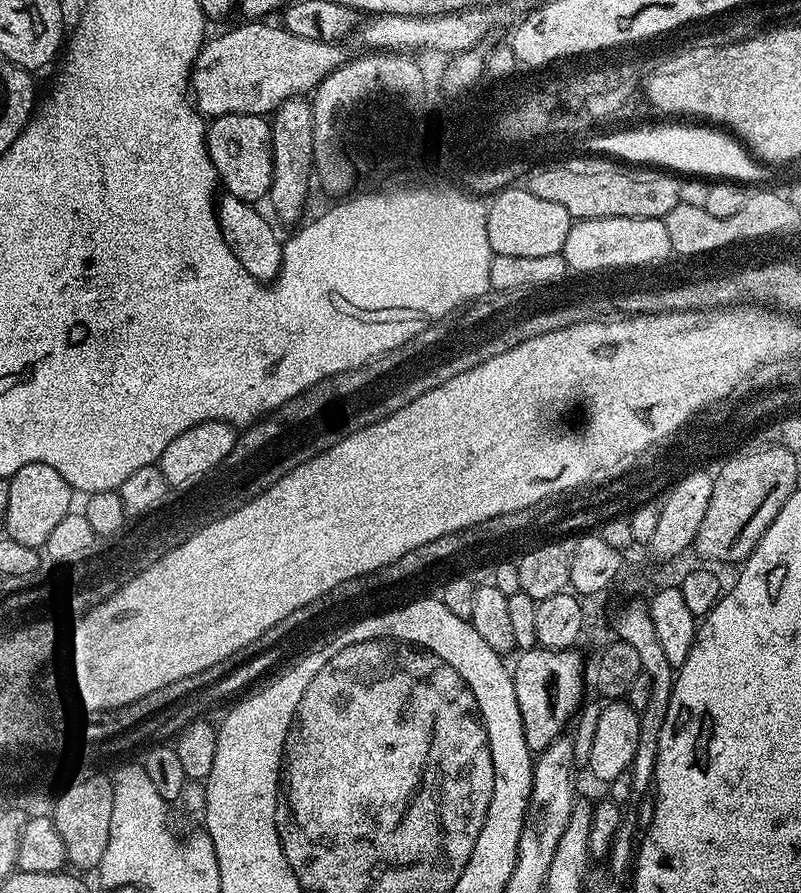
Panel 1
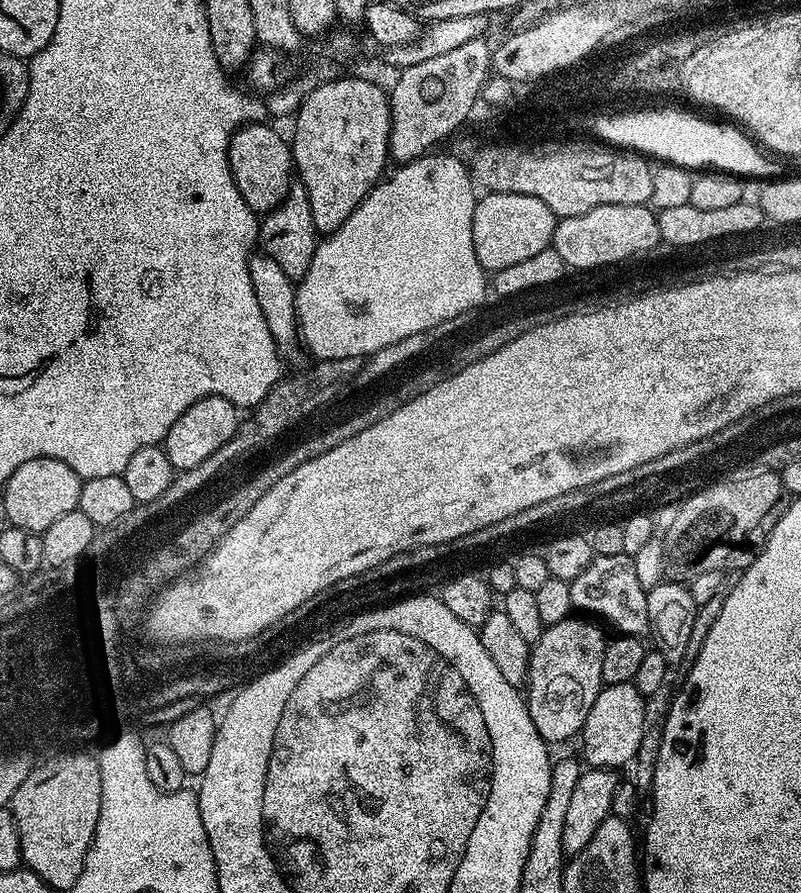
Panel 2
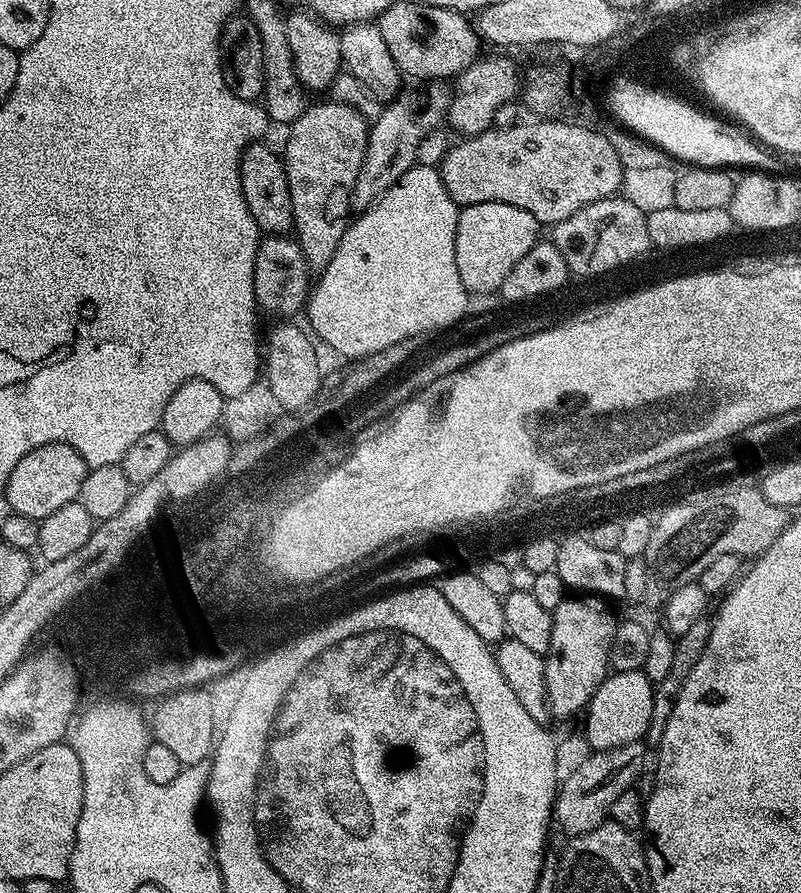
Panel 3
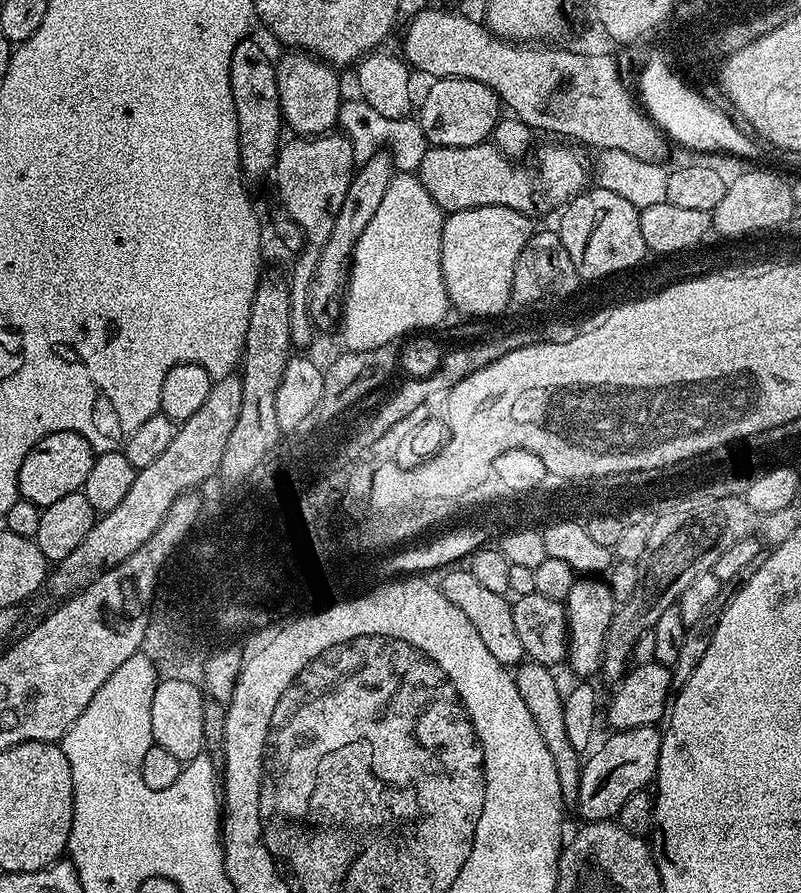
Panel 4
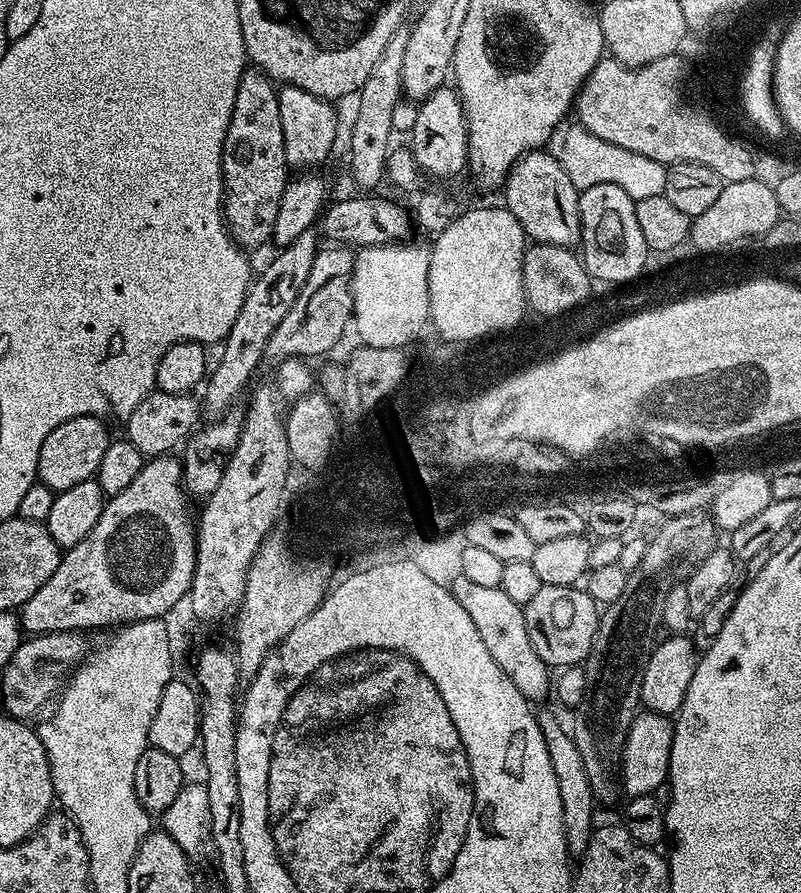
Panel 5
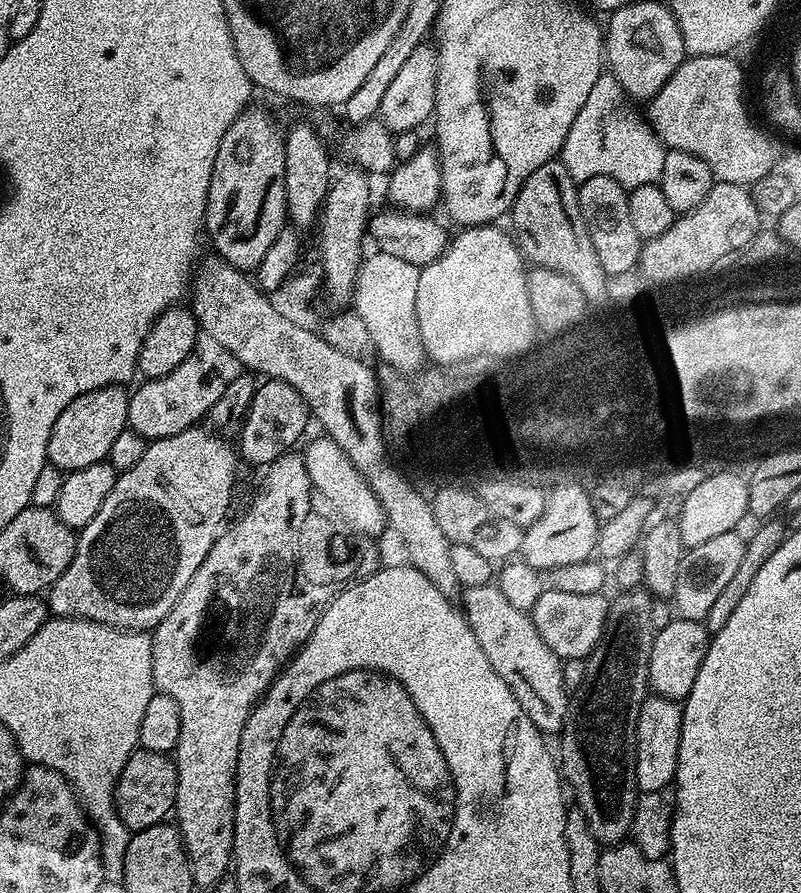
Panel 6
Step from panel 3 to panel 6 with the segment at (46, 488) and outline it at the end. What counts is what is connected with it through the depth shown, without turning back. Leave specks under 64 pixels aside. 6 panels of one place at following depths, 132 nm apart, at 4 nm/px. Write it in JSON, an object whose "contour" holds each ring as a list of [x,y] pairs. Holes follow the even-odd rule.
{"contour":[[[109,386],[74,398],[74,402],[58,414],[58,422],[54,422],[48,443],[48,463],[65,474],[101,463],[107,457],[110,446],[114,446],[114,438],[128,427],[129,393],[124,391],[123,387]]]}

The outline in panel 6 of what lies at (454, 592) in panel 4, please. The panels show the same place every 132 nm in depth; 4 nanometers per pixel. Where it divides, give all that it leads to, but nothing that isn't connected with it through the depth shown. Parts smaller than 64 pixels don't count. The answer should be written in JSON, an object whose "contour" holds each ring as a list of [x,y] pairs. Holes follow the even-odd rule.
{"contour":[[[495,583],[463,589],[463,600],[462,611],[468,620],[470,630],[474,630],[474,638],[478,638],[478,646],[482,646],[482,654],[486,654],[486,658],[490,658],[490,666],[494,666],[494,670],[498,670],[498,678],[502,678],[502,682],[506,682],[506,686],[510,686],[514,698],[518,698],[522,710],[526,710],[530,722],[534,722],[536,729],[542,734],[559,733],[570,715],[570,689],[564,685],[560,657],[553,654],[550,646],[546,646],[546,642],[542,642],[542,634],[538,634],[531,615],[517,610],[502,595],[502,590],[496,588]]]}

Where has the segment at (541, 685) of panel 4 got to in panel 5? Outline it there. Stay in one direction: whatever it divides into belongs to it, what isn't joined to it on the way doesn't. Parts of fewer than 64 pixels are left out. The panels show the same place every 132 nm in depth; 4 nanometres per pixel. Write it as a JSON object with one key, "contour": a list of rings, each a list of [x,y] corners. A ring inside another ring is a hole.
{"contour":[[[541,711],[538,719],[546,750],[550,754],[550,766],[554,766],[554,778],[558,778],[558,794],[562,794],[562,822],[566,846],[573,857],[579,858],[592,837],[592,815],[595,814],[596,808],[598,809],[598,801],[592,796],[590,778],[586,774],[586,762],[582,762],[582,754],[578,754],[578,746],[574,746],[571,731],[565,725],[563,728],[559,718],[552,712]]]}

